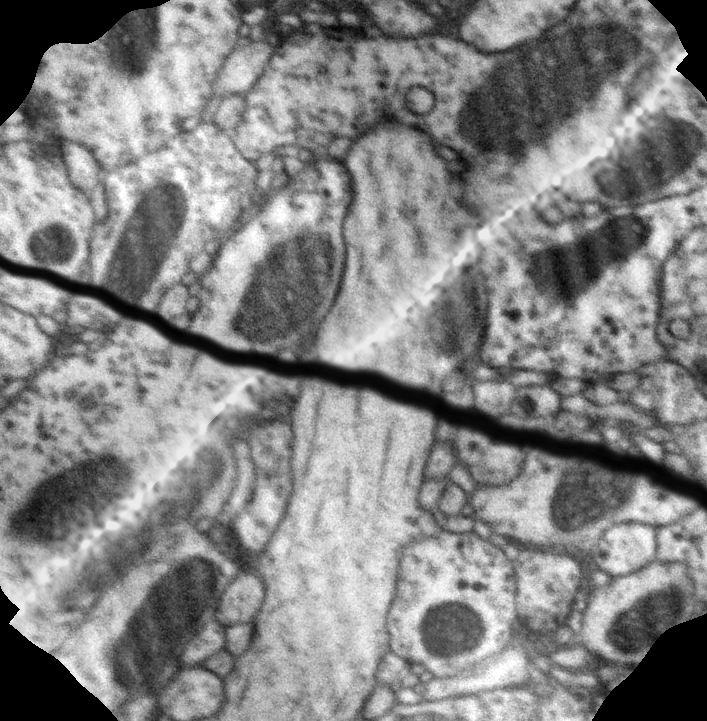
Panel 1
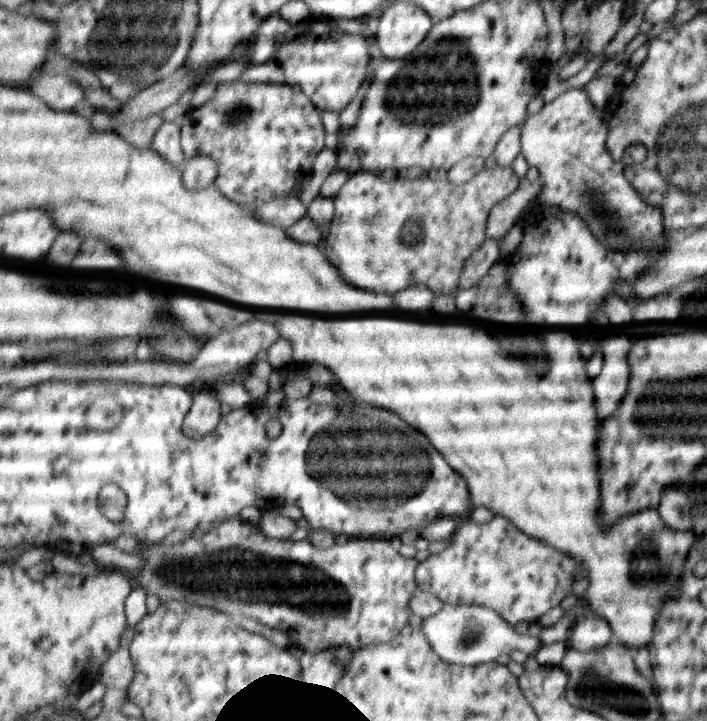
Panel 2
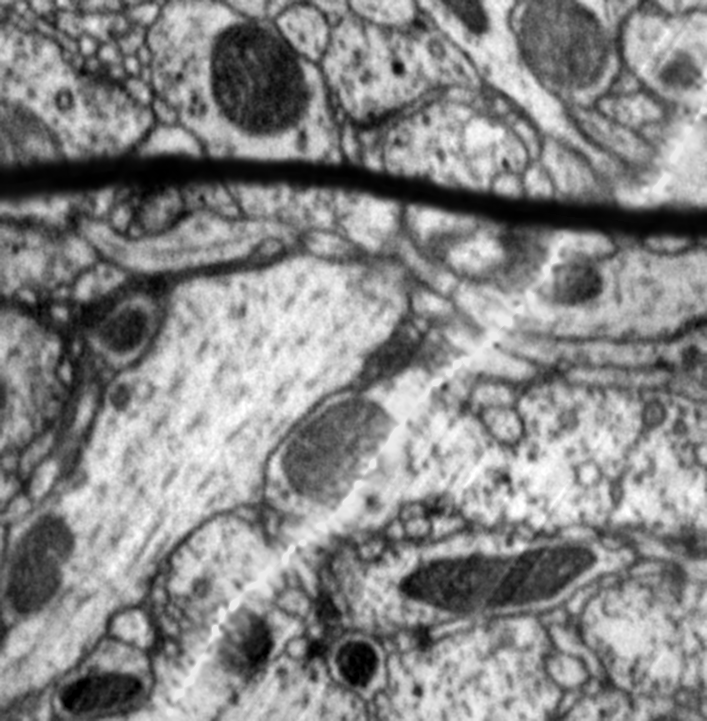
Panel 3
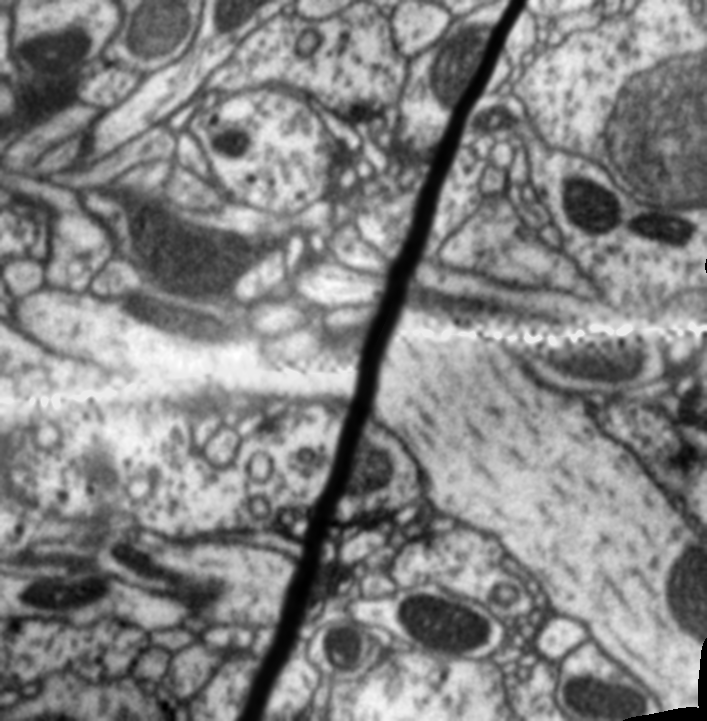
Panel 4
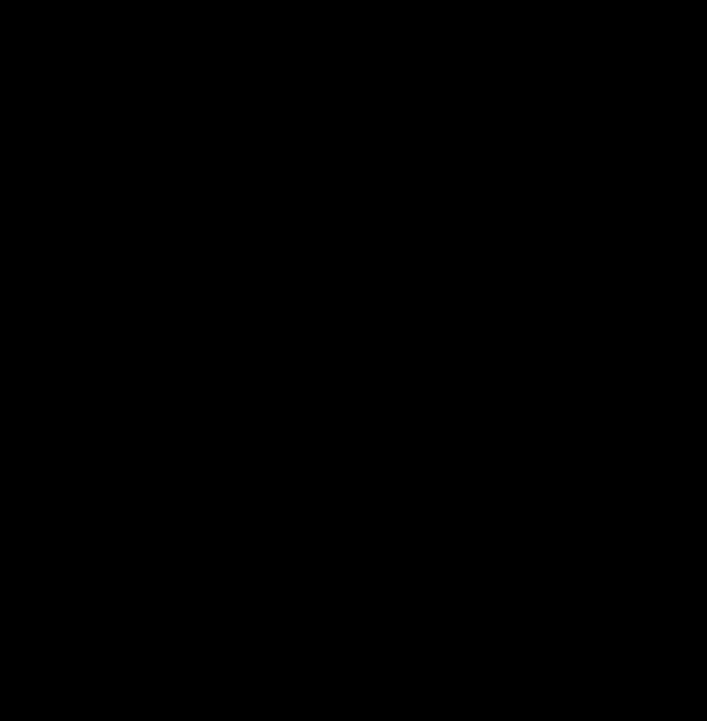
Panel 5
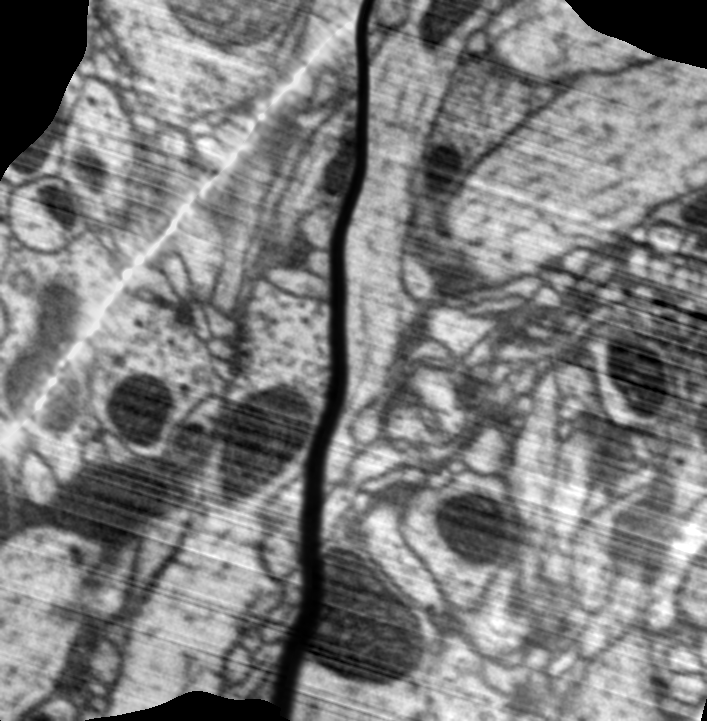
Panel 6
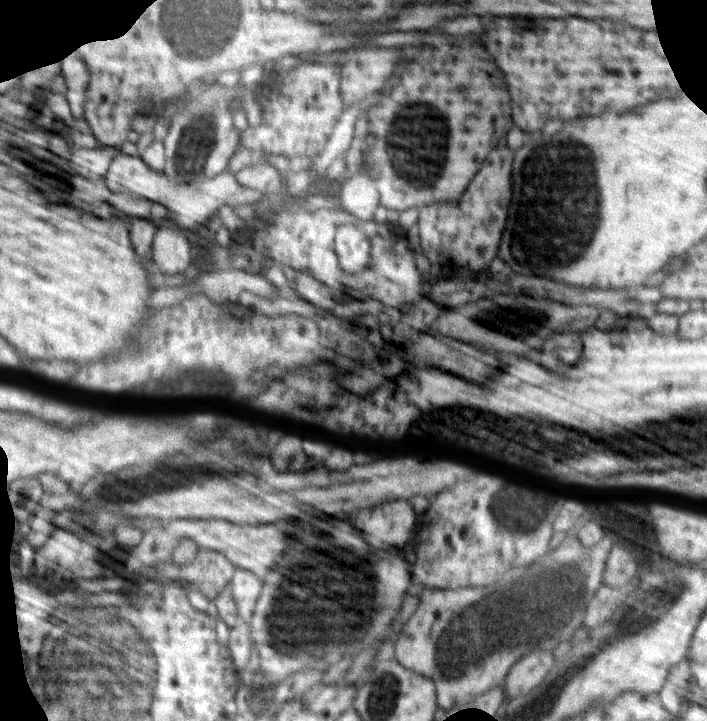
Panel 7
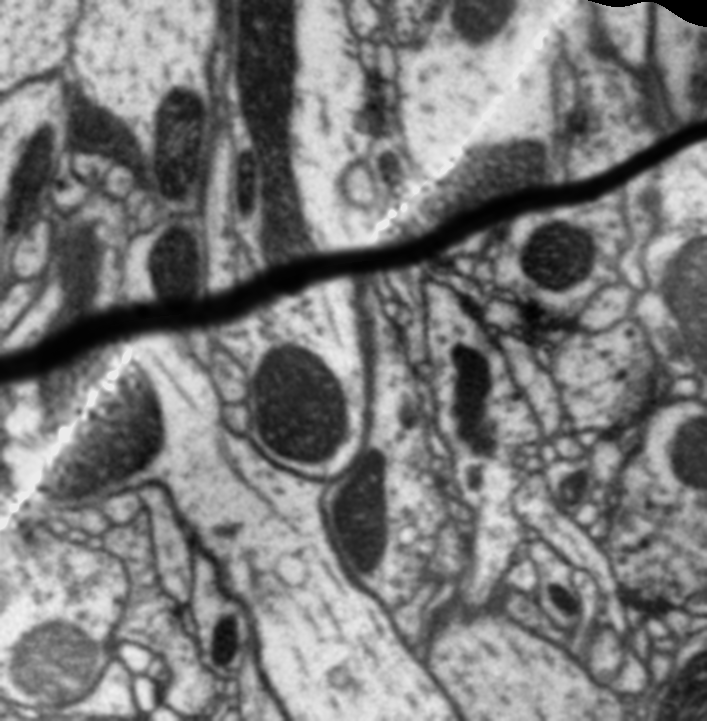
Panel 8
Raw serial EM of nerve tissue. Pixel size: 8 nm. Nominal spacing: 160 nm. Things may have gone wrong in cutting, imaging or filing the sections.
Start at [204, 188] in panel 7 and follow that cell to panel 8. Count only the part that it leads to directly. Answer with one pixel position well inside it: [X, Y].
[532, 502]

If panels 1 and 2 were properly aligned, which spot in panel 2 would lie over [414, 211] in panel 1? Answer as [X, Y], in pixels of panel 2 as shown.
[510, 416]

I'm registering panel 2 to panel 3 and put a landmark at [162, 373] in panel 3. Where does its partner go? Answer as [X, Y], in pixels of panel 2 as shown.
[552, 383]

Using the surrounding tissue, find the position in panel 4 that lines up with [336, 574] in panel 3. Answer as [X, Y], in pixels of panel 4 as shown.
[346, 566]

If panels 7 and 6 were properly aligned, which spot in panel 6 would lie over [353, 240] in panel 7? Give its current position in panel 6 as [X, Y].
[451, 427]

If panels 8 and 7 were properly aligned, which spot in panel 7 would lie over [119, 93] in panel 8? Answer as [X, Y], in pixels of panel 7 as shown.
[661, 534]

